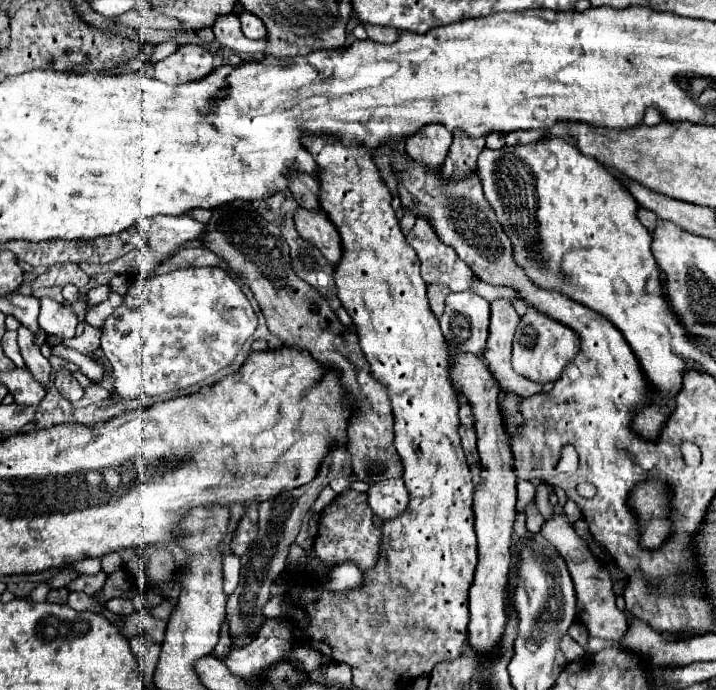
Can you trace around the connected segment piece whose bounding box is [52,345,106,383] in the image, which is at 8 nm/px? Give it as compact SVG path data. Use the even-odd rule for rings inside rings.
M52 345L52 353L58 355L58 357L62 357L62 359L66 359L66 361L76 363L82 369L82 373L88 375L94 383L100 383L106 377L106 367L100 361L96 361L92 357L86 357L86 355L78 353L78 351L74 351L74 349Z

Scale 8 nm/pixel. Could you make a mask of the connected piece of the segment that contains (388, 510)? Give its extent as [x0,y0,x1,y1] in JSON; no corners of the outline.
[368,479,408,519]

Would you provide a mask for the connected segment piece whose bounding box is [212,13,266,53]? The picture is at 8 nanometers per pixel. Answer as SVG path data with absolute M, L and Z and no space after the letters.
M228 13L228 15L218 15L218 19L212 25L212 31L218 39L218 43L234 53L264 53L266 51L266 41L250 41L244 37L240 31L238 15Z

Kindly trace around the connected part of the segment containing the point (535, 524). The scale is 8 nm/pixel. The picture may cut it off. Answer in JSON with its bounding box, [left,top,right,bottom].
[526,505,546,533]

